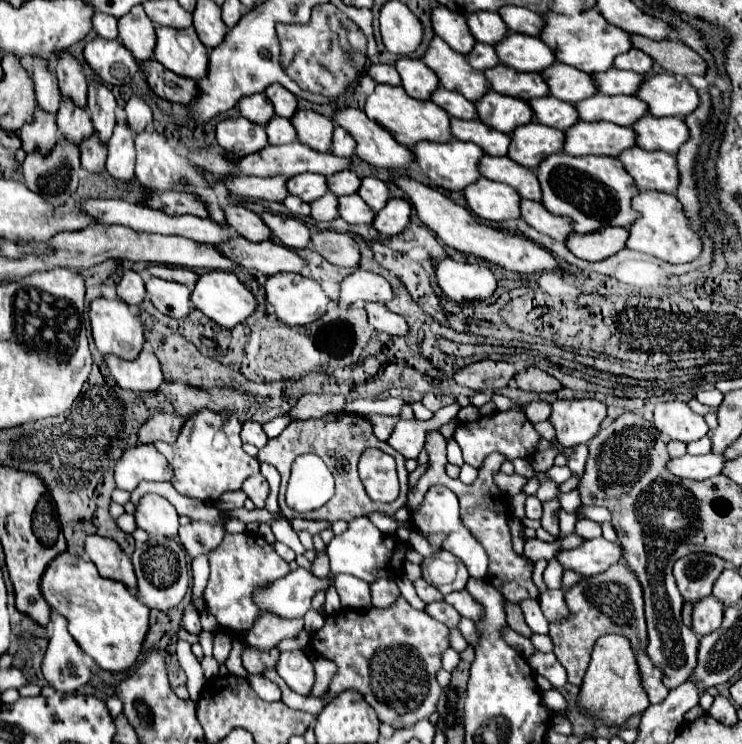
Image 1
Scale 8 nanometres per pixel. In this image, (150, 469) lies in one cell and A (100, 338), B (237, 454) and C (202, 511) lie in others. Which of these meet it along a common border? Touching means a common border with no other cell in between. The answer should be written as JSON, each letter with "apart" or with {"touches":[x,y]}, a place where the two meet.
{"A":"apart","B":{"touches":[165,458]},"C":{"touches":[149,480]}}

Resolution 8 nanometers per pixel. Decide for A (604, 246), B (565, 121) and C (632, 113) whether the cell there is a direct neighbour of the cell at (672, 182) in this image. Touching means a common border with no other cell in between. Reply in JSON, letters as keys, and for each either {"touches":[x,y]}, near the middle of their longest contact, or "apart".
{"A":"apart","B":"apart","C":"apart"}

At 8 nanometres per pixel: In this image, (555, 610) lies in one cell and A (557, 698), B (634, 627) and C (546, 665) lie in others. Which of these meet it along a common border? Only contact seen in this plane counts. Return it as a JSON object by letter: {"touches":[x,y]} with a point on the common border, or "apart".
{"A":"apart","B":{"touches":[566,609]},"C":"apart"}

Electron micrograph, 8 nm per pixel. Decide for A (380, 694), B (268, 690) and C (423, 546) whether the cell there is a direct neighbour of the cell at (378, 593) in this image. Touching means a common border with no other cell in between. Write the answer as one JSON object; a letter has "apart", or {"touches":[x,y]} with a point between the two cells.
{"A":{"touches":[387,605]},"B":"apart","C":"apart"}

